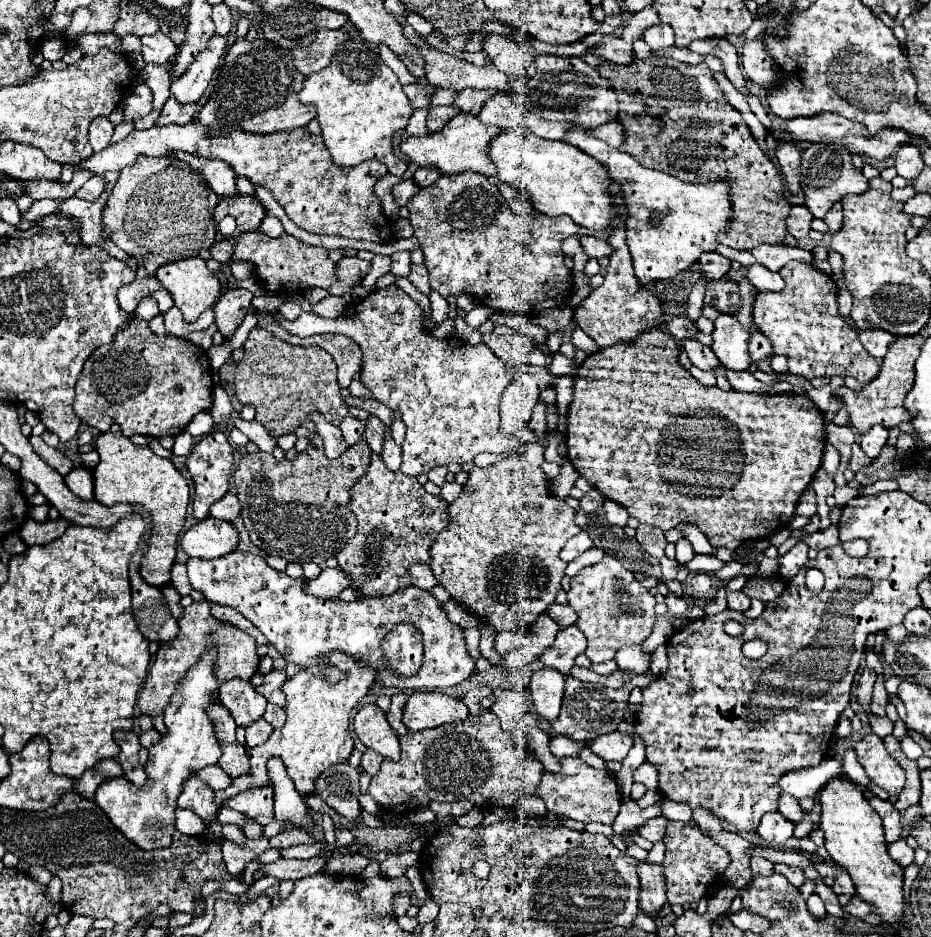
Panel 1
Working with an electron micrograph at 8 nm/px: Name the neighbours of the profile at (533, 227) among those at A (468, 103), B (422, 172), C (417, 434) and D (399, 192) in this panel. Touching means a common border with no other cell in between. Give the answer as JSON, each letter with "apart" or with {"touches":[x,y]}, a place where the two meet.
{"A":"apart","B":{"touches":[430,184]},"C":"apart","D":{"touches":[412,196]}}

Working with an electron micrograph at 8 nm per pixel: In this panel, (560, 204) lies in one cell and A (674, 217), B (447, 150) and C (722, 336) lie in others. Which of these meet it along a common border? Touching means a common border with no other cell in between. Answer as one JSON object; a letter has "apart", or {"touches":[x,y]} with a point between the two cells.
{"A":{"touches":[592,157]},"B":{"touches":[491,157]},"C":"apart"}

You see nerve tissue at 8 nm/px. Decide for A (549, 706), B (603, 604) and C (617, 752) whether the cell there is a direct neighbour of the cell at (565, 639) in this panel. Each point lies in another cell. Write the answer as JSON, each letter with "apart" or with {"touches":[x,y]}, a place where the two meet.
{"A":{"touches":[556,669]},"B":{"touches":[584,635]},"C":"apart"}

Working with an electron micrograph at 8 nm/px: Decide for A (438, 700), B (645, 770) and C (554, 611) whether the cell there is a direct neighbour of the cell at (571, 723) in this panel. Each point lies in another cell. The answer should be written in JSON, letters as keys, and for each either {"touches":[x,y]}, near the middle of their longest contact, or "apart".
{"A":"apart","B":"apart","C":"apart"}

